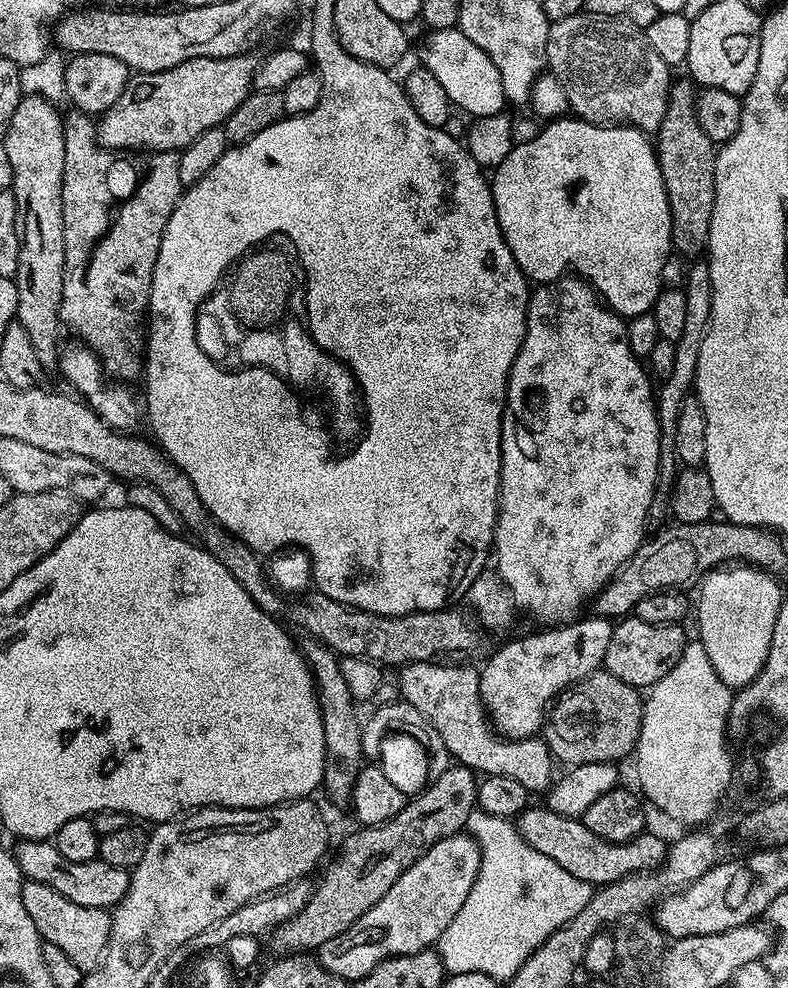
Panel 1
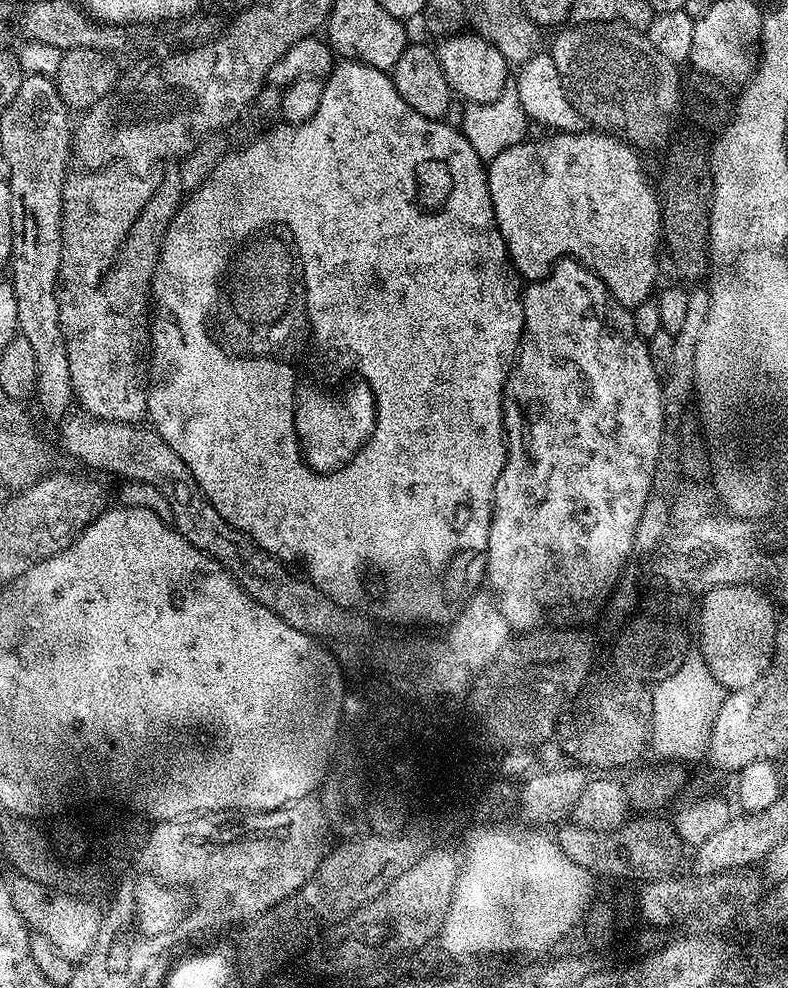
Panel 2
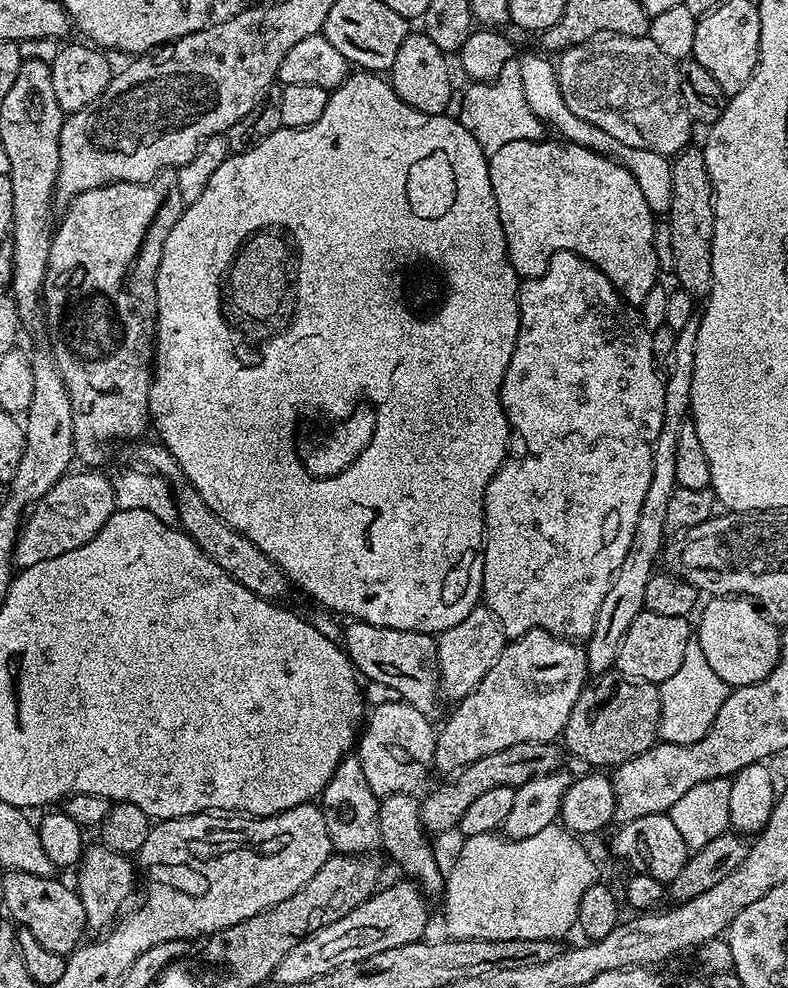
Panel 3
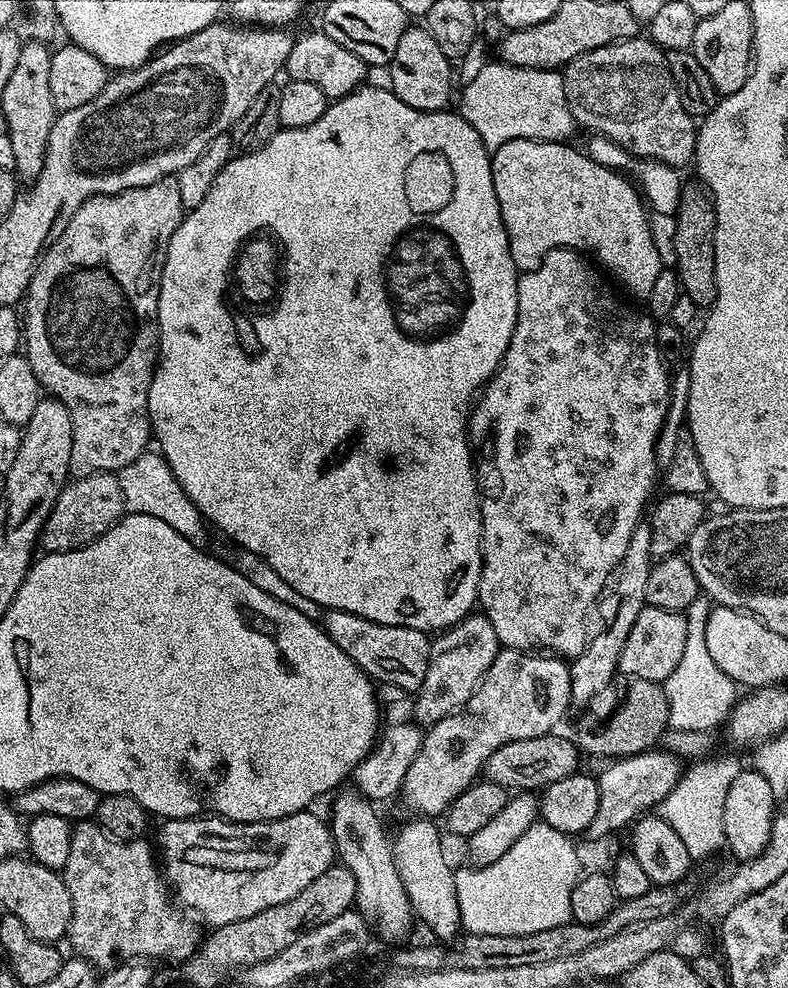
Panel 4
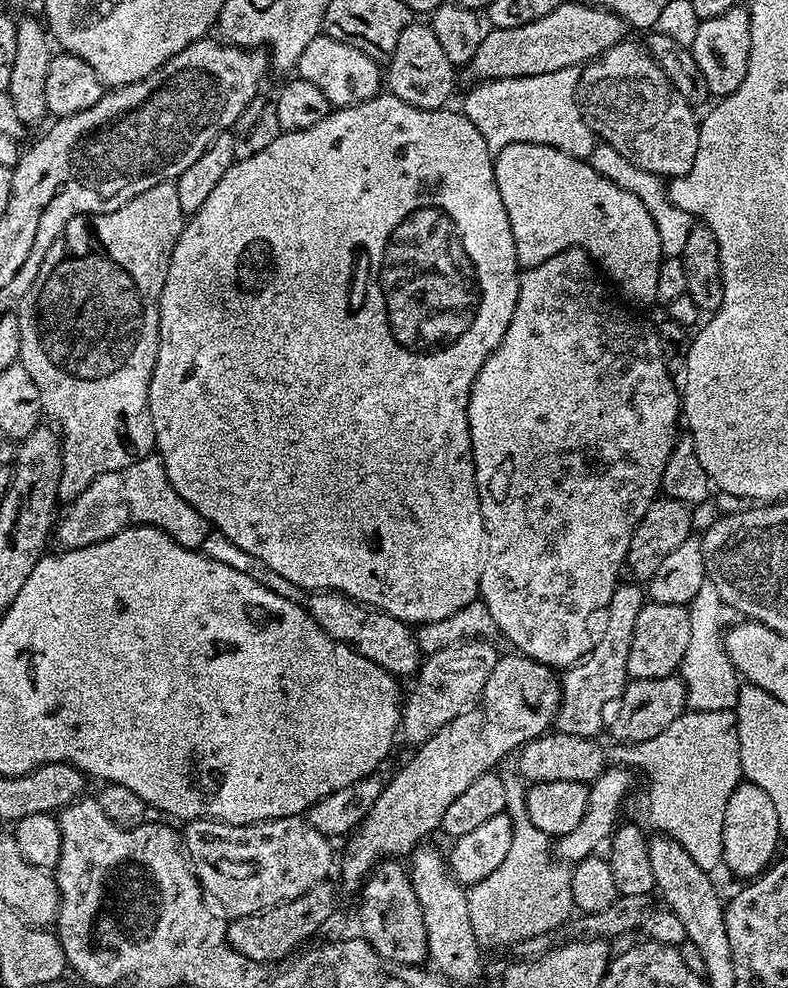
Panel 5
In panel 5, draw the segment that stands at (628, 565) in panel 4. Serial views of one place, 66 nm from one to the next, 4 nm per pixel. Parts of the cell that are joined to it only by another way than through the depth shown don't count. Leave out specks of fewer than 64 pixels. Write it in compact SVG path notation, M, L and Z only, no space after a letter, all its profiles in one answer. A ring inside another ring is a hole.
M617 583L608 607L603 613L604 629L595 637L592 651L580 661L572 665L562 676L560 708L556 711L555 731L565 732L571 736L596 738L600 727L605 727L604 707L608 703L619 701L624 694L624 687L630 679L628 675L628 659L630 658L630 641L634 639L634 622L638 618L638 610L646 602L646 592L639 583Z

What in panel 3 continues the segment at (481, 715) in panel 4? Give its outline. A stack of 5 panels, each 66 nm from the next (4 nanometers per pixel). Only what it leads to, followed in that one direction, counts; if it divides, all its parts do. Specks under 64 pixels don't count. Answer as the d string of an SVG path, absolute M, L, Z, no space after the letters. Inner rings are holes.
M541 628L515 637L505 643L498 662L486 670L486 678L482 678L475 690L453 707L456 709L449 714L448 721L439 725L433 756L435 767L448 772L444 774L452 774L470 762L478 762L478 758L486 758L486 754L506 750L506 746L518 746L518 742L553 743L563 733L566 718L570 718L570 710L574 710L574 702L578 702L578 694L589 676L588 654L579 643L551 636Z

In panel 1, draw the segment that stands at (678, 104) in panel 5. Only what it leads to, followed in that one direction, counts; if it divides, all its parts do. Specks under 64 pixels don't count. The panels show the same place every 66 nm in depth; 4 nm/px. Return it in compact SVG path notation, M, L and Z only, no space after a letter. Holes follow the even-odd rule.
M579 12L548 25L547 67L565 91L569 109L591 124L622 124L655 134L666 118L673 69L651 48L643 31L618 16Z

